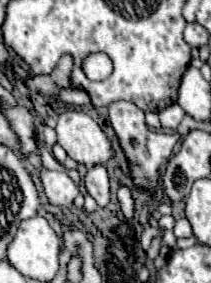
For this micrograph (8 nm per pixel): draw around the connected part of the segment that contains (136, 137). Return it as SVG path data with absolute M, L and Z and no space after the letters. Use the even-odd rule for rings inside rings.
M115 101L115 103L109 105L109 121L111 121L111 125L113 125L113 129L115 129L115 133L117 133L119 141L121 141L121 147L123 147L127 159L129 159L129 169L131 169L131 177L133 177L135 185L141 185L141 175L143 177L153 177L161 167L165 167L165 163L169 161L175 145L181 141L175 127L177 127L179 119L183 117L183 109L177 103L173 103L171 107L163 109L159 113L159 117L161 117L165 127L173 129L171 135L150 131L145 123L145 113L131 101ZM171 109L177 109L177 115L173 115Z

